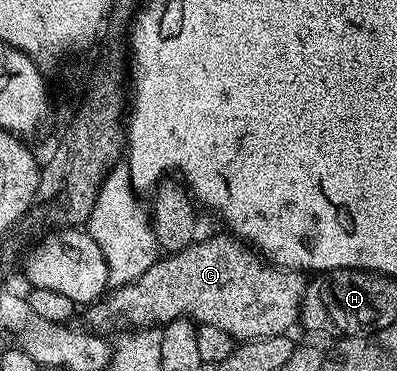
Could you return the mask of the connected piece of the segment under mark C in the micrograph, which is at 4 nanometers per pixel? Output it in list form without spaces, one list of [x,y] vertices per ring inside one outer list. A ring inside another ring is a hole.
[[[221,231],[213,237],[197,239],[182,251],[158,259],[142,275],[127,285],[113,288],[107,294],[108,302],[97,300],[87,306],[88,321],[93,330],[104,331],[107,325],[121,321],[124,327],[160,327],[180,317],[195,319],[200,325],[219,327],[237,342],[253,341],[279,333],[287,334],[288,328],[300,319],[300,304],[304,294],[306,277],[294,269],[281,269],[279,265],[266,263],[264,258],[245,242]]]

